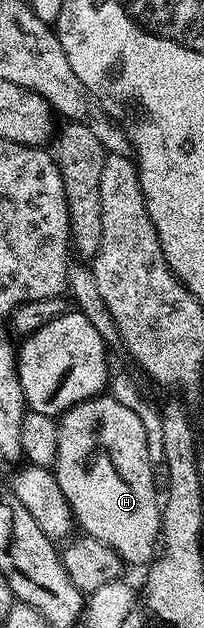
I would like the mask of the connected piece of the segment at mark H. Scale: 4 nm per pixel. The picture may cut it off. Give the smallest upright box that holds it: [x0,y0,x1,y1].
[52,395,162,566]

